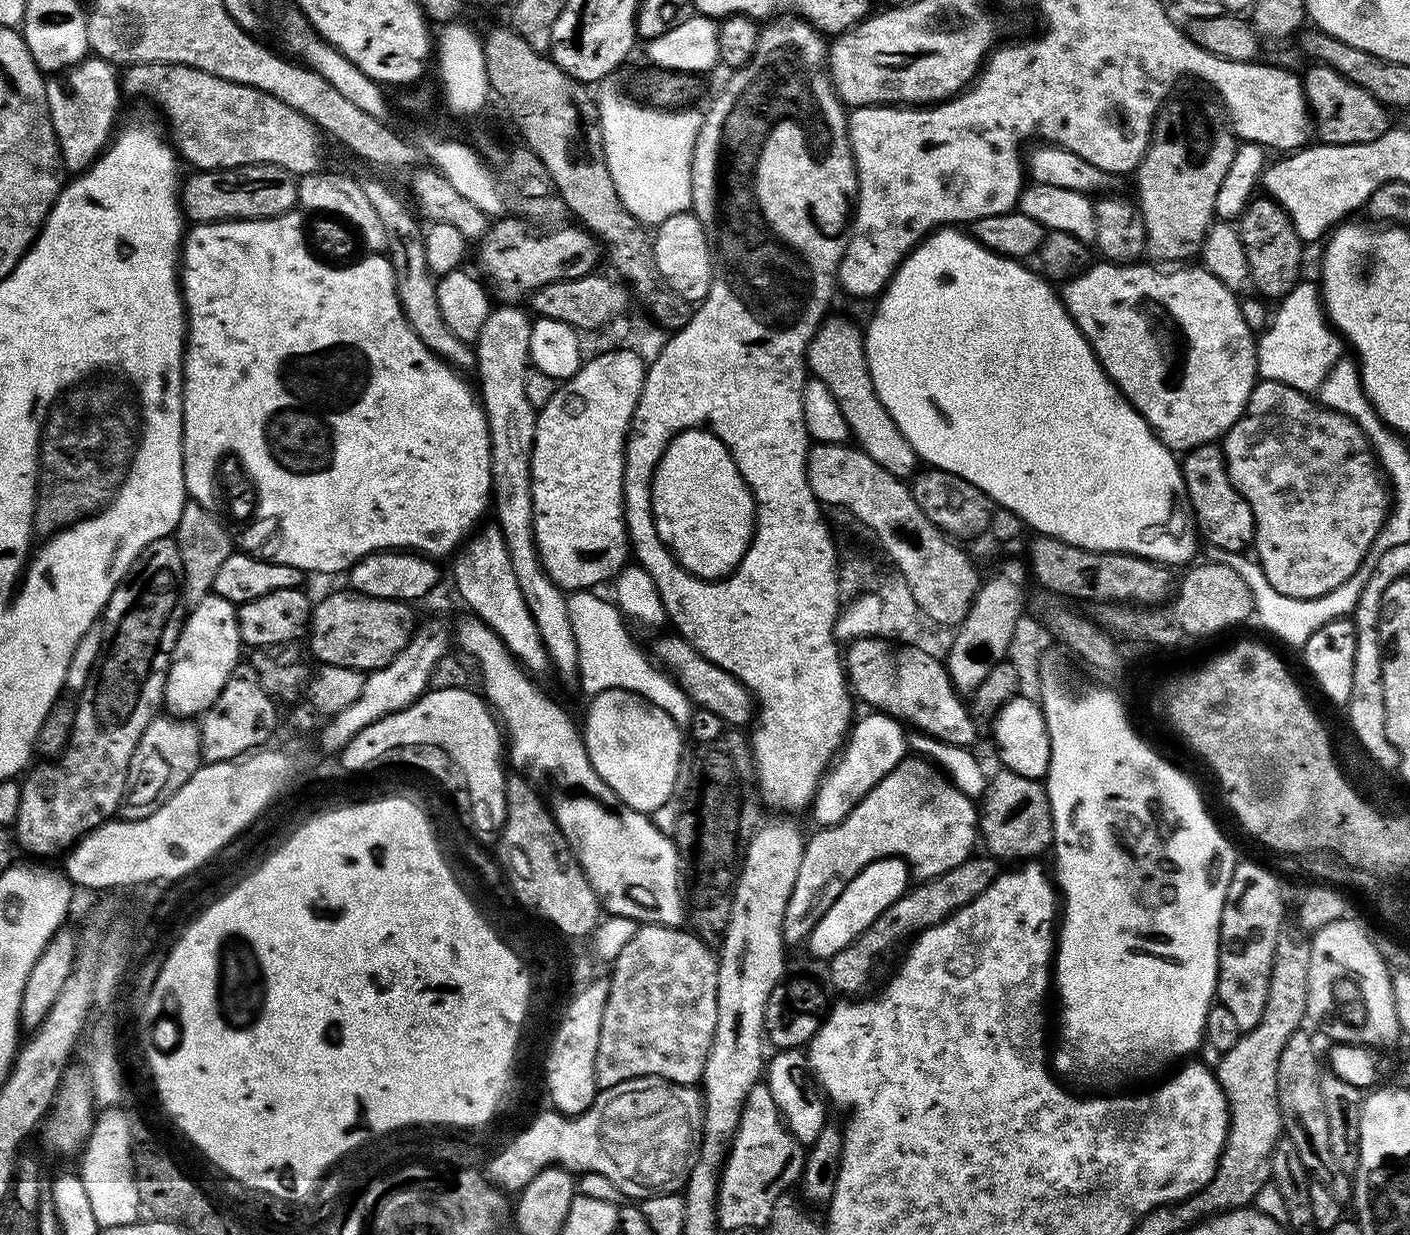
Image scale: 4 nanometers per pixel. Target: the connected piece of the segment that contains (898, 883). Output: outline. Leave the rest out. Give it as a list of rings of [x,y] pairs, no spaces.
[[[898,856],[876,860],[843,885],[840,897],[811,925],[807,933],[808,948],[816,956],[831,958],[848,947],[879,918],[891,904],[910,888],[910,869]]]

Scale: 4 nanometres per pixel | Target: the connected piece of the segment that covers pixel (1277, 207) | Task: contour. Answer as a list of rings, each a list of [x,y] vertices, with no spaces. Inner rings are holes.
[[[1271,198],[1263,199],[1249,200],[1248,207],[1238,217],[1238,227],[1242,246],[1246,250],[1252,288],[1276,302],[1287,295],[1301,279],[1300,263],[1304,260],[1305,245],[1281,204]]]

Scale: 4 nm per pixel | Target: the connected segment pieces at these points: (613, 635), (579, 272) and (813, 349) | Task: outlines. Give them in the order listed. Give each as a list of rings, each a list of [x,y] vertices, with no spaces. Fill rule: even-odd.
[[[581,590],[568,596],[570,626],[574,626],[574,642],[578,642],[578,688],[588,692],[589,697],[611,688],[634,692],[641,700],[666,710],[676,724],[688,726],[694,713],[691,698],[663,667],[657,666],[651,659],[648,661],[640,653],[639,646],[632,641],[624,625],[625,617],[620,608],[611,599],[603,600],[598,593],[596,590]]]
[[[500,218],[489,227],[488,231],[478,241],[480,249],[476,252],[476,260],[480,263],[482,271],[488,275],[487,283],[494,293],[495,299],[500,302],[520,302],[520,299],[527,297],[529,294],[544,288],[547,284],[553,284],[559,280],[577,280],[583,276],[589,275],[596,264],[596,259],[602,256],[602,248],[597,239],[590,231],[583,227],[576,228],[556,228],[553,232],[548,232],[545,236],[535,236],[534,233],[528,232],[528,228],[523,224],[525,221],[506,220]]]
[[[829,315],[821,324],[814,338],[808,343],[806,368],[815,379],[823,382],[842,410],[842,418],[848,423],[851,439],[890,474],[901,478],[912,478],[917,475],[918,457],[914,446],[898,430],[894,418],[882,406],[882,398],[874,390],[870,378],[868,359],[864,353],[864,332],[852,320],[844,316]]]

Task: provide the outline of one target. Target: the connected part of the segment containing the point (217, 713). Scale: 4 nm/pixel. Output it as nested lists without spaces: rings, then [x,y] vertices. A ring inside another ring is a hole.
[[[250,666],[237,667],[231,680],[226,682],[222,694],[212,703],[207,712],[203,713],[199,721],[200,730],[200,754],[209,764],[217,764],[223,760],[239,760],[251,753],[253,750],[260,750],[265,747],[264,744],[272,736],[272,731],[278,728],[278,708],[273,697],[267,690],[261,686],[256,679],[256,672]]]

